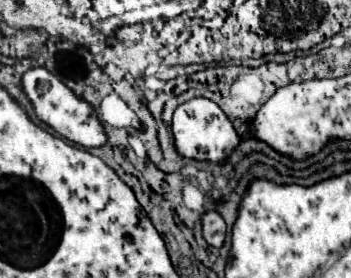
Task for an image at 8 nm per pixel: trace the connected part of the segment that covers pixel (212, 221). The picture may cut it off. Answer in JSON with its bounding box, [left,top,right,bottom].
[202,210,226,246]

